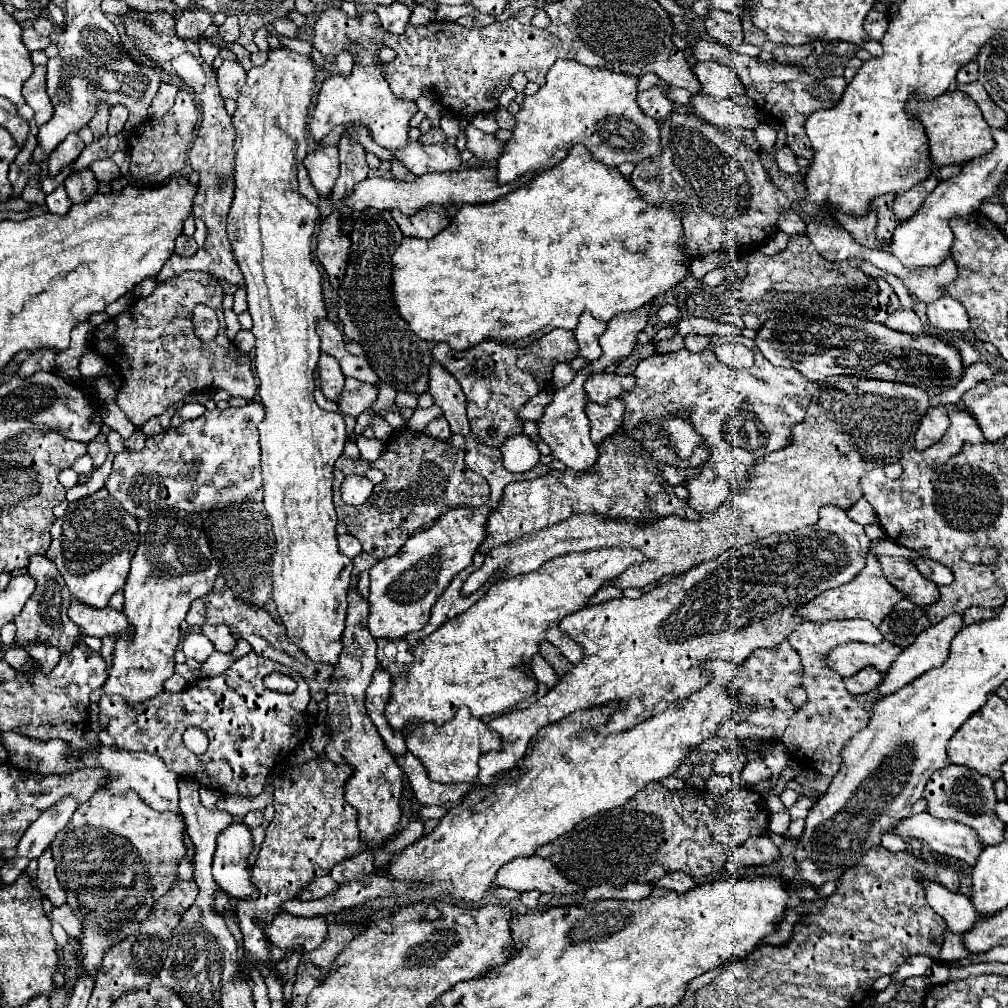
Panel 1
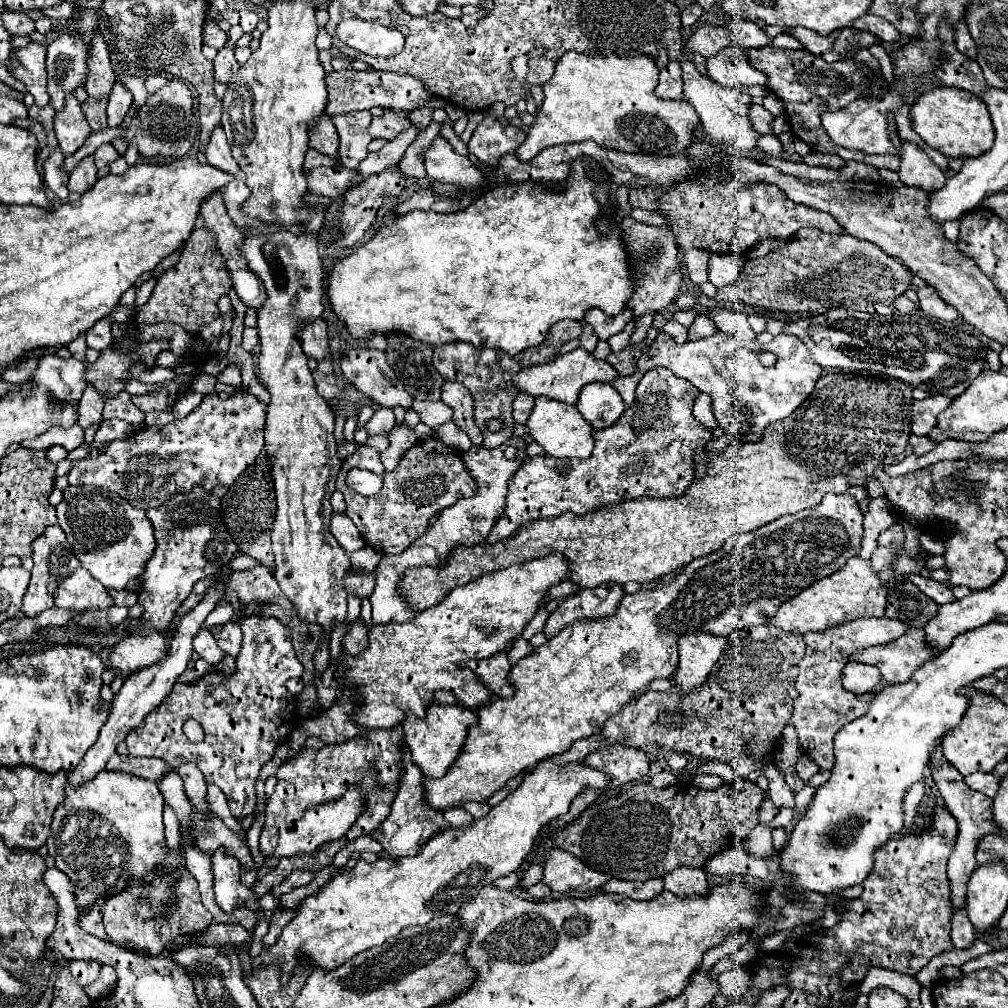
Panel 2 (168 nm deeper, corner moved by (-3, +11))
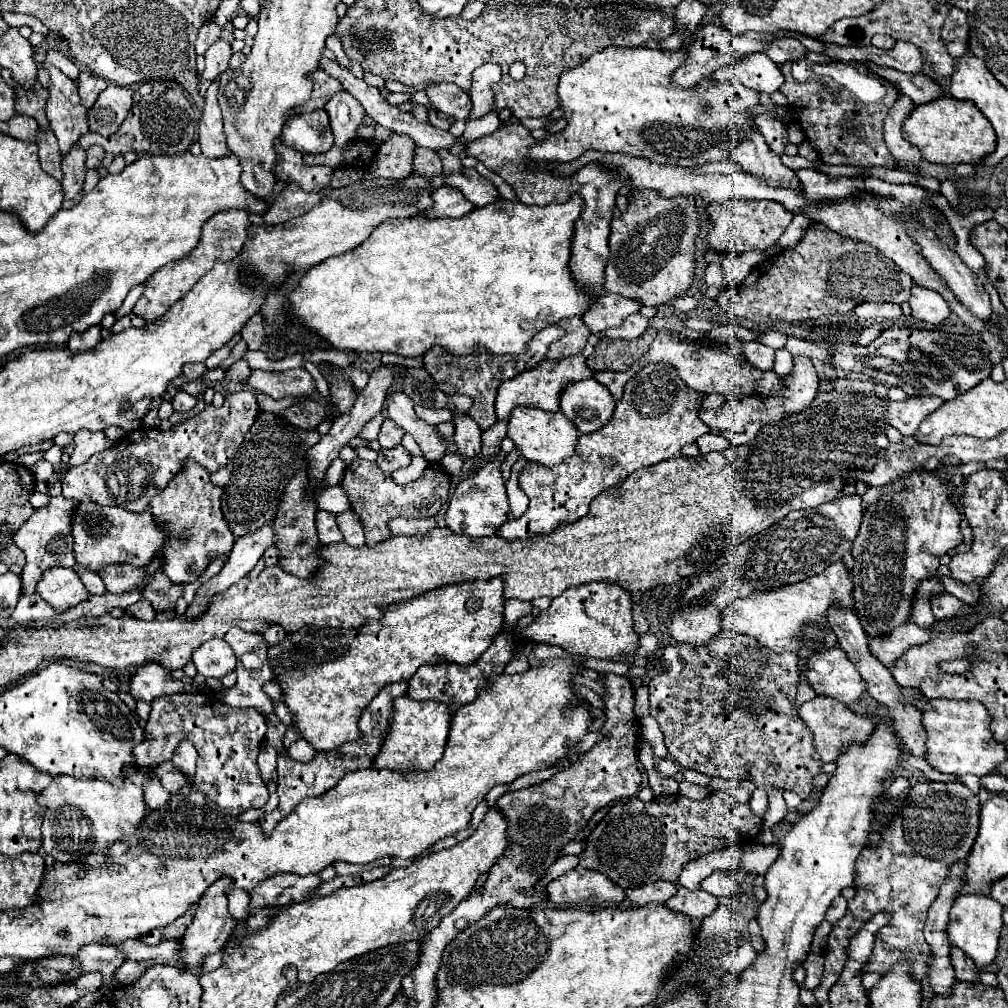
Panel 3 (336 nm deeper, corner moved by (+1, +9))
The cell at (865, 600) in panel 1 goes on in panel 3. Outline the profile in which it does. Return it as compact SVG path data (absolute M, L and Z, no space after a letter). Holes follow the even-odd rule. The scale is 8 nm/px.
M832 563L820 575L808 577L800 583L790 583L788 587L778 587L776 591L760 591L748 597L736 597L722 613L722 629L736 631L740 635L754 637L762 647L776 653L796 653L800 659L808 659L814 653L828 651L836 645L836 635L826 621L826 611L830 603L842 603L852 607L852 577L844 563Z

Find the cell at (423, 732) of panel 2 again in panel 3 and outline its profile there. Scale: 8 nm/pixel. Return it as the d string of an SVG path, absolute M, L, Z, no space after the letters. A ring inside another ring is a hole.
M410 697L394 699L394 713L380 753L374 757L374 769L392 771L428 771L442 757L450 729L450 709L438 701L414 701Z

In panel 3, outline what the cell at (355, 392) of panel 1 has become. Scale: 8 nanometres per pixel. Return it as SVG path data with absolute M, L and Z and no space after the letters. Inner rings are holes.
M304 367L288 369L284 373L268 373L262 369L252 369L250 377L244 381L248 387L258 389L272 399L284 399L290 395L312 395L314 379Z

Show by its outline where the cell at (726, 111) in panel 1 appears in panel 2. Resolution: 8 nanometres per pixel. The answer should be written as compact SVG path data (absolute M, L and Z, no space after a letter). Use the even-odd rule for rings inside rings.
M750 105L748 117L750 117L750 121L752 121L752 127L754 127L758 133L772 133L772 129L770 129L772 115L770 115L762 105Z

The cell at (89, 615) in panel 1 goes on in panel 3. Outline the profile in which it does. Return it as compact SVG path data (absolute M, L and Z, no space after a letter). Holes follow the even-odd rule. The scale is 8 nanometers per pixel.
M52 567L44 571L40 583L36 585L36 593L58 613L76 607L90 597L78 575L64 567Z

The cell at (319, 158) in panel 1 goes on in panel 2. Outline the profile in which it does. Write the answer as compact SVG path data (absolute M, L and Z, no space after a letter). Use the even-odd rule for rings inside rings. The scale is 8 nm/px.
M322 115L310 133L310 147L332 159L338 159L338 133L330 115Z

